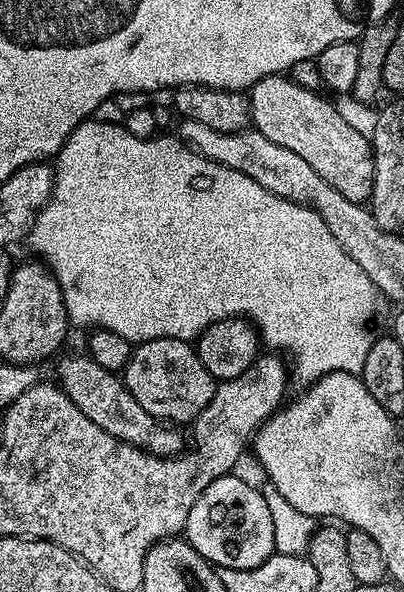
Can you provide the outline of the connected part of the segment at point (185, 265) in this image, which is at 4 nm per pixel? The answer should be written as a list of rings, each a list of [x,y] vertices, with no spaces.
[[[91,118],[76,126],[76,130],[72,130],[72,134],[58,151],[52,164],[54,189],[50,201],[34,219],[34,225],[28,233],[30,248],[35,252],[31,253],[44,261],[60,286],[62,301],[71,325],[87,324],[87,329],[90,330],[112,330],[112,334],[120,334],[131,342],[156,338],[176,338],[194,342],[208,325],[220,322],[224,318],[241,316],[257,328],[261,343],[270,347],[267,349],[288,357],[293,375],[294,372],[298,375],[302,386],[313,384],[329,372],[361,373],[364,358],[368,358],[368,350],[372,350],[376,333],[379,331],[378,311],[381,310],[382,304],[384,305],[384,297],[372,282],[372,278],[368,278],[368,274],[364,274],[364,270],[360,270],[360,266],[352,262],[352,258],[342,249],[340,242],[332,238],[332,230],[328,230],[324,218],[320,218],[320,214],[316,214],[314,208],[285,200],[264,190],[260,182],[252,182],[252,178],[204,158],[198,152],[187,148],[181,139],[136,138],[133,134],[128,134],[128,130],[121,123],[109,124],[106,120],[98,119]]]

